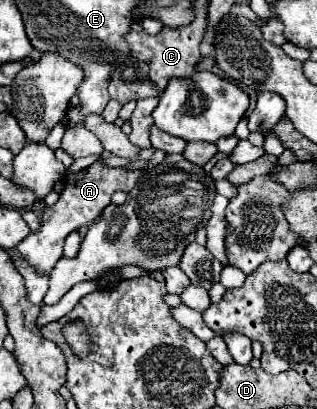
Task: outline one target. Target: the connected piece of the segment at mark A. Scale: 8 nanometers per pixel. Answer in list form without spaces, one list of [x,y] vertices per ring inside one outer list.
[[[96,161],[94,165],[90,165],[88,169],[78,171],[76,175],[66,175],[64,181],[64,191],[60,195],[60,199],[56,201],[56,205],[46,207],[44,215],[42,215],[42,225],[36,233],[30,233],[16,249],[24,259],[30,259],[30,263],[34,263],[34,267],[38,267],[38,271],[42,273],[50,273],[52,267],[56,265],[56,261],[62,257],[62,245],[64,239],[76,231],[78,227],[90,225],[94,223],[100,213],[104,211],[104,207],[110,203],[110,197],[114,195],[114,191],[124,191],[128,193],[138,177],[142,175],[142,171],[130,171],[124,167],[108,167],[102,161]]]

